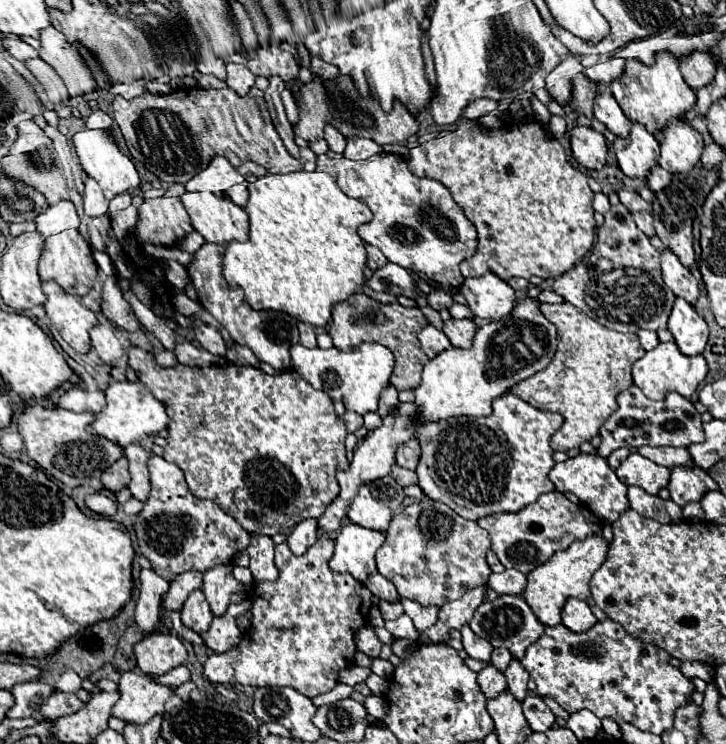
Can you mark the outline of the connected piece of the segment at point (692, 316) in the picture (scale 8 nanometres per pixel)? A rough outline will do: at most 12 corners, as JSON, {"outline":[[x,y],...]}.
{"outline":[[683,297],[669,315],[669,331],[685,355],[703,353],[705,319]]}

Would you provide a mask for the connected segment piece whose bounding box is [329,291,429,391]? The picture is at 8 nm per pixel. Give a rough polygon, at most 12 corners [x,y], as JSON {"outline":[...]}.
{"outline":[[357,291],[335,305],[329,335],[341,351],[375,341],[395,355],[391,385],[419,387],[429,357],[419,307]]}

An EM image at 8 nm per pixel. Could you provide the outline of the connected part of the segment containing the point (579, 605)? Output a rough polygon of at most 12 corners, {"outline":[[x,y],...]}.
{"outline":[[569,599],[563,607],[563,625],[583,633],[597,619],[587,601]]}

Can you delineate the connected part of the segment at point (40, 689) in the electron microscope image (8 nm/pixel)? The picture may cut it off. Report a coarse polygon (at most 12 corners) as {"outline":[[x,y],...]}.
{"outline":[[43,681],[19,683],[11,689],[15,705],[7,717],[31,717],[55,693]]}

